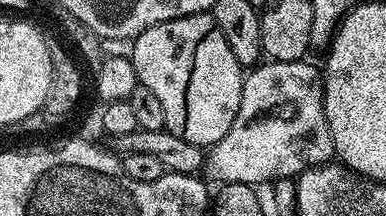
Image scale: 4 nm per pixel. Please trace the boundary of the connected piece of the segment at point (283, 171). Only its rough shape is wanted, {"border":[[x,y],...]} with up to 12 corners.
{"border":[[310,60],[242,79],[218,184],[261,187],[335,157]]}

